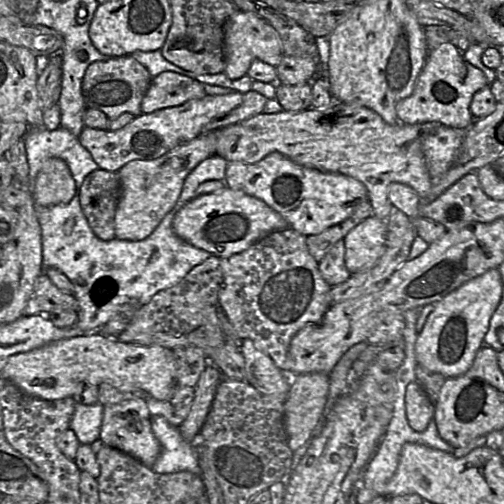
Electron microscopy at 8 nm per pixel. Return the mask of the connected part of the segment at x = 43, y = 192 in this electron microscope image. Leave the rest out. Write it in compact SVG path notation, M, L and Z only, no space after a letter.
M48 158L38 172L33 187L37 206L67 204L72 201L76 192L76 183L67 163L61 158Z

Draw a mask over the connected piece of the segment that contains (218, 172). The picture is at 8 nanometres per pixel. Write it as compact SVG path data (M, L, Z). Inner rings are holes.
M214 155L199 163L186 177L178 199L177 206L181 207L194 199L194 193L203 182L210 180L224 181L228 161Z

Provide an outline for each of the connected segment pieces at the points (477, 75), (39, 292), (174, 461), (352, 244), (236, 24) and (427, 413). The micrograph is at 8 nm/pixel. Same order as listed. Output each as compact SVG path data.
M445 42L429 52L413 93L396 104L398 121L403 124L438 123L467 130L475 120L470 104L476 92L488 86L485 74L467 62L459 48Z
M43 271L36 279L24 314L31 316L63 309L79 311L79 303L73 294L66 293L55 286Z
M152 416L151 428L161 446L160 454L152 466L154 472L188 471L201 476L196 447L182 437L179 427L173 426L162 416Z
M374 215L353 228L343 239L345 265L352 274L373 266L387 248L387 222Z
M238 9L224 24L224 53L223 73L231 80L246 76L252 62L256 59L276 68L283 57L281 40L274 28L256 14Z
M418 381L410 383L405 395L406 416L409 425L416 432L423 432L434 419L434 403Z

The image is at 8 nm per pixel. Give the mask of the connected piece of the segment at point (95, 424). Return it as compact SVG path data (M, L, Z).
M96 402L91 405L75 403L70 428L80 444L92 444L100 437L104 406Z

